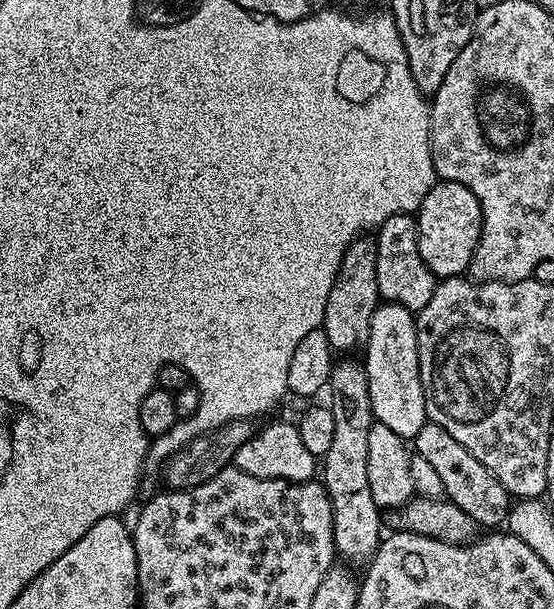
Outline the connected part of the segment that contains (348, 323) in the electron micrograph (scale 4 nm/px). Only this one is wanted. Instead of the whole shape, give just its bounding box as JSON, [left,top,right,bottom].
[323,239,381,355]

